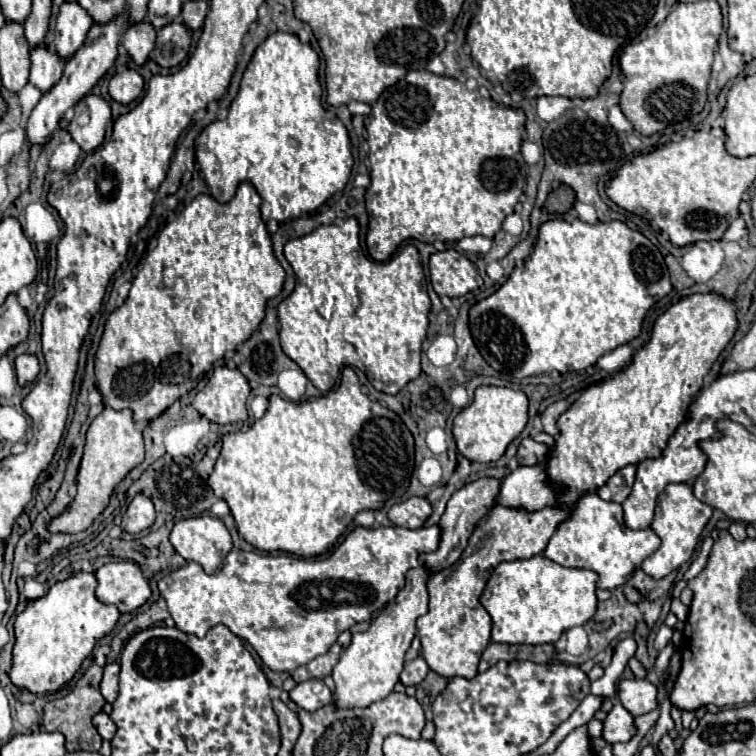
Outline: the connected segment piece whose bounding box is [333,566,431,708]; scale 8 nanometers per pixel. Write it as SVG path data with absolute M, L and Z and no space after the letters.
M415 566L407 572L407 584L395 596L393 604L387 604L385 610L371 622L365 632L353 634L351 644L343 650L339 662L333 668L333 680L337 686L335 706L339 708L365 708L377 700L387 698L393 692L393 686L399 680L403 670L403 656L411 646L415 636L415 620L427 614L427 580L431 570L425 566Z

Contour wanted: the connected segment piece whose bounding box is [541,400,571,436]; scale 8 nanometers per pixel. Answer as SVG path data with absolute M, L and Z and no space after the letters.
M557 400L557 404L551 404L549 408L545 408L545 412L541 414L541 422L543 422L543 430L549 432L549 434L559 434L559 428L557 428L557 420L559 416L571 406L569 400Z

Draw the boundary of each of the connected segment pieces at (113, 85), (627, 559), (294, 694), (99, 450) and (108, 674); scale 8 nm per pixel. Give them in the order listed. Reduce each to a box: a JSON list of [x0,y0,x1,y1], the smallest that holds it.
[[109,70,143,104],[543,492,659,590],[289,680,333,710],[51,406,143,532],[101,662,121,704]]

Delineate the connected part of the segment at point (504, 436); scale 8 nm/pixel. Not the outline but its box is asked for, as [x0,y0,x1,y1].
[453,386,527,462]

